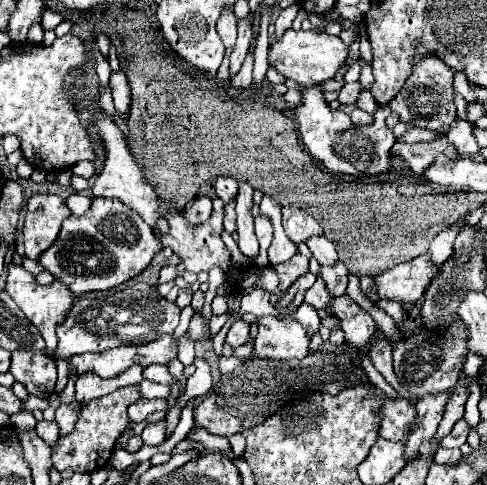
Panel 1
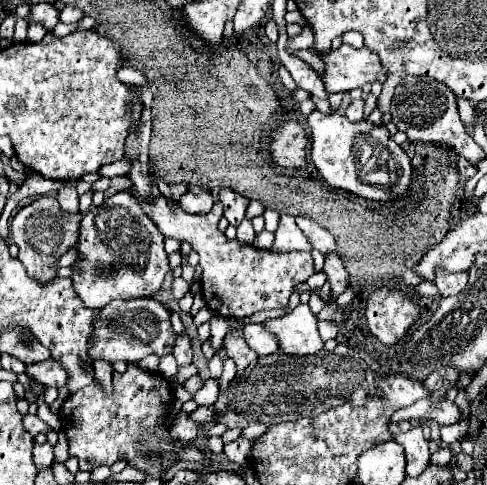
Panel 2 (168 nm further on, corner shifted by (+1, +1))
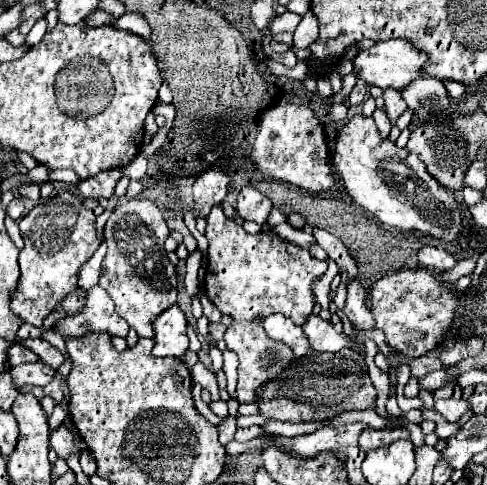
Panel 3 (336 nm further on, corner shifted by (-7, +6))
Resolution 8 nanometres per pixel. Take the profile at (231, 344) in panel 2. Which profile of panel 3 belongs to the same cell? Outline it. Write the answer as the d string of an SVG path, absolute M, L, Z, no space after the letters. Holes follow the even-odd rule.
M214 206L210 216L208 216L208 226L206 226L206 238L210 242L208 248L208 268L206 268L206 296L216 304L216 308L222 314L228 314L234 318L234 322L228 326L224 340L228 350L238 354L238 402L242 404L252 404L258 400L258 390L276 380L276 376L286 370L288 366L292 366L298 358L292 354L290 346L286 346L284 342L272 342L272 338L268 338L268 334L264 334L264 326L262 326L262 318L270 316L270 314L284 314L290 316L296 324L304 324L308 314L312 314L312 308L316 304L316 296L312 292L312 284L316 278L322 278L326 272L326 262L318 260L314 256L310 256L308 250L294 246L292 242L282 240L278 234L274 234L272 230L268 232L258 232L258 234L248 234L242 226L238 226L232 218L226 218L226 214L222 212L222 206Z

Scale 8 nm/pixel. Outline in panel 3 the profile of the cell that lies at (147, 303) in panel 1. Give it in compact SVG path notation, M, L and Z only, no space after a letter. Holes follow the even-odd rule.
M172 306L160 314L154 322L156 330L156 346L152 348L154 356L174 356L180 358L188 350L188 336L186 336L186 316L178 306Z

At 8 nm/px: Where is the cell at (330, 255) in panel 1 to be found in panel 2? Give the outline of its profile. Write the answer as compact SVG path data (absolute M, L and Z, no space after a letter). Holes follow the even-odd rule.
M326 255L324 273L328 275L328 283L330 283L334 295L340 295L348 287L348 273L338 255Z

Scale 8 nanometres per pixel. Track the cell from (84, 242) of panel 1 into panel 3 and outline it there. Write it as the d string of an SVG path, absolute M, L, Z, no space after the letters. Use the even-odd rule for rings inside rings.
M146 198L122 200L106 222L108 254L100 286L116 302L116 312L138 332L140 338L154 338L152 322L158 314L178 302L176 268L170 264L164 242L170 236L158 206Z

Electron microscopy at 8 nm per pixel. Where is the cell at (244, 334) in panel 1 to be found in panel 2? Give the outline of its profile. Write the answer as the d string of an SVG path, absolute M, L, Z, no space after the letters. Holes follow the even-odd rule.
M246 323L242 333L244 333L248 347L252 347L252 351L256 351L256 355L270 355L270 353L278 351L278 339L274 335L270 335L260 323Z

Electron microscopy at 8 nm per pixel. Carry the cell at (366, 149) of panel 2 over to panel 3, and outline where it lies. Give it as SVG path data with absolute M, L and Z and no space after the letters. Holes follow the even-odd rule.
M354 116L346 122L336 140L334 168L338 170L350 198L382 224L400 230L414 230L442 242L458 240L464 224L454 194L440 186L440 182L428 174L426 166L414 154L408 154L406 148L396 148L388 138L382 140L372 118Z

